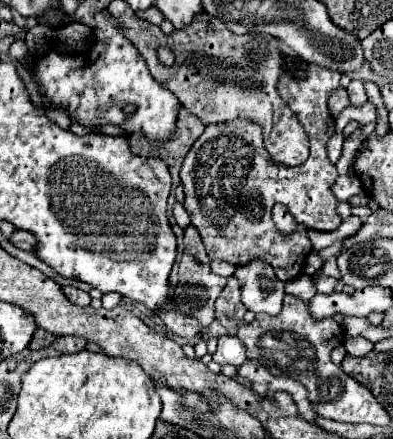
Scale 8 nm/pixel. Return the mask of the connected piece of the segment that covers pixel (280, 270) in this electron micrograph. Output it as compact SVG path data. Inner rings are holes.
M308 65L304 79L294 79L292 75L284 73L278 83L284 103L296 113L296 117L300 119L302 127L310 137L310 157L306 163L298 167L284 167L272 161L270 155L264 151L264 141L258 127L248 127L248 125L256 125L250 119L234 119L226 123L208 125L204 133L196 139L196 143L192 145L190 153L182 163L180 179L186 193L184 207L190 213L192 225L198 229L210 259L222 259L234 265L244 265L244 261L248 259L264 257L264 261L268 261L274 267L276 277L286 283L302 273L304 261L312 251L308 231L336 231L340 227L342 217L336 213L336 197L330 195L330 185L334 183L334 177L338 177L338 173L326 153L326 143L334 133L334 117L328 111L328 97L340 85L340 77L342 75L338 71L330 71L318 65ZM274 203L282 203L288 207L294 221L298 223L298 229L294 233L284 235L278 231L278 227L272 221Z

